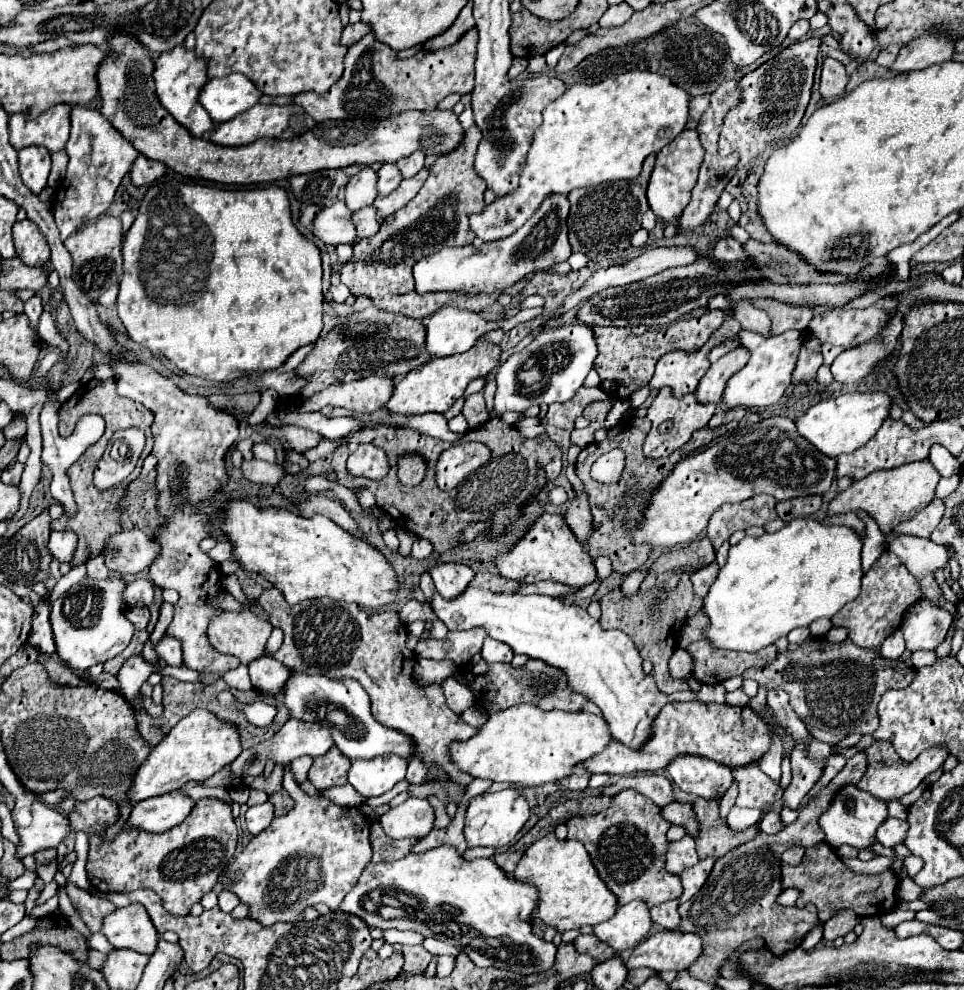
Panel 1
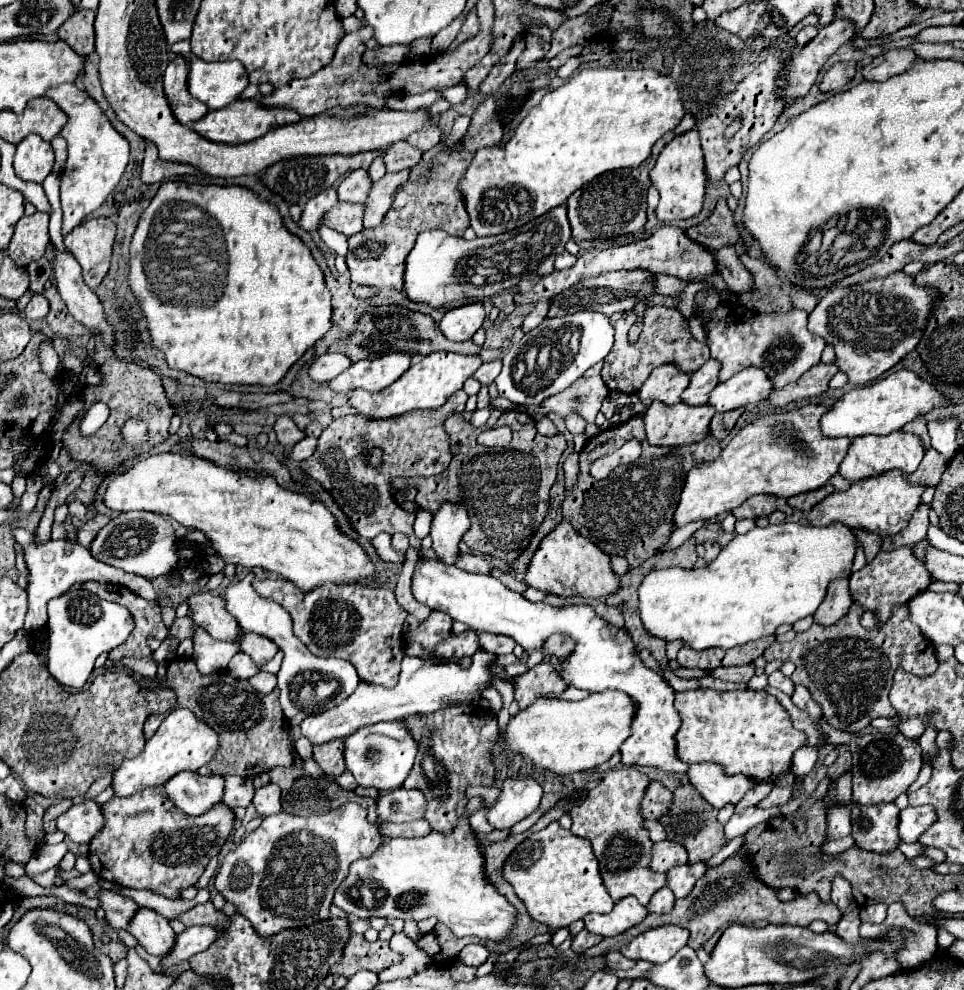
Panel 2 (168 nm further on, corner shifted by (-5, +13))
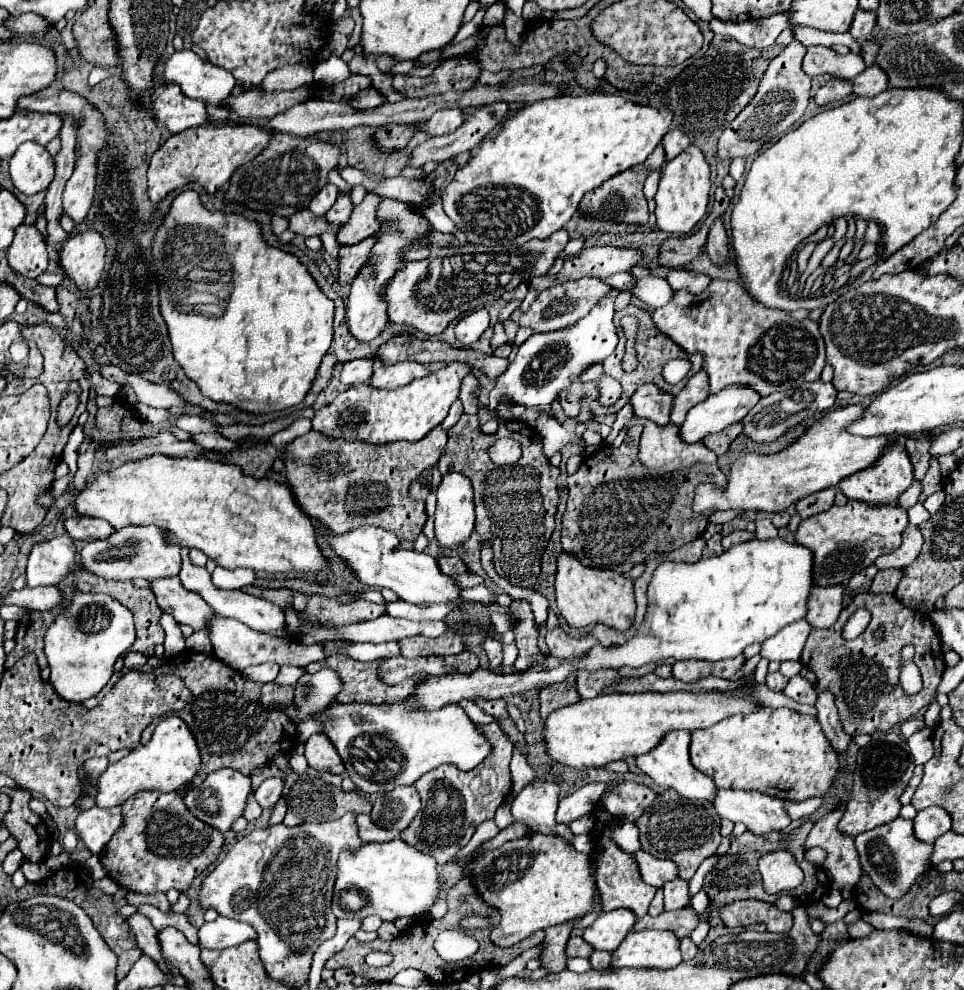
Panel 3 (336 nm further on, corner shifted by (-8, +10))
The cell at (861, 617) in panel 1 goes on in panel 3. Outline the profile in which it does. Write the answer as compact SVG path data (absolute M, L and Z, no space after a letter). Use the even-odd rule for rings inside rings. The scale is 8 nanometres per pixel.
M884 569L878 571L878 575L872 579L872 593L892 593L896 589L896 585L902 579L902 569Z

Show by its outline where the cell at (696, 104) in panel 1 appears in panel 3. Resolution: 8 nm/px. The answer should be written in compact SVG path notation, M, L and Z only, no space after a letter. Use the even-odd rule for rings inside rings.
M674 129L674 131L668 131L664 135L662 145L664 145L664 151L666 151L666 161L670 161L670 159L674 159L676 155L680 155L690 145L690 139L682 131Z

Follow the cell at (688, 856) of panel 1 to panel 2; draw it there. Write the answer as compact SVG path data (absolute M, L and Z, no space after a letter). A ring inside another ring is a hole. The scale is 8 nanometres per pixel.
M671 840L655 842L651 868L657 872L667 872L677 864L687 864L687 850L683 848L683 844L675 844Z

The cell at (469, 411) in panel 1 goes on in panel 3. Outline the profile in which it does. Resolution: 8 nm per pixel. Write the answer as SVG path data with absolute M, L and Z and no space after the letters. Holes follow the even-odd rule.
M436 427L430 431L420 443L410 443L410 441L398 441L398 443L388 443L380 447L372 447L368 443L358 443L358 441L344 441L344 439L330 439L322 433L310 431L302 437L296 437L292 443L286 445L286 451L278 451L274 455L274 445L272 443L240 443L234 451L228 455L222 453L222 459L226 463L238 465L246 475L252 475L256 479L262 479L274 465L274 457L282 459L286 465L286 479L288 485L296 497L296 503L300 509L310 515L312 519L318 519L326 527L330 527L334 533L346 533L350 529L356 529L360 525L376 525L382 529L392 531L400 541L408 539L414 541L426 523L426 513L424 513L424 501L410 499L408 489L412 481L428 467L436 465L444 447L446 447L448 435L442 431L442 427Z

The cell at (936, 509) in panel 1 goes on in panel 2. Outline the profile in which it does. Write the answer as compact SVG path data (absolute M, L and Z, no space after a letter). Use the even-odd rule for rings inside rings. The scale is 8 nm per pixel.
M921 504L913 512L907 528L903 528L903 532L899 532L899 536L891 536L893 548L897 548L897 546L915 546L917 542L921 542L927 536L929 512L931 512L931 504Z

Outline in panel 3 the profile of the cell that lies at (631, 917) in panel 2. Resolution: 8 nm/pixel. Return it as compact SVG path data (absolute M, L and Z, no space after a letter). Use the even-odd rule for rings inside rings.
M614 909L610 913L600 913L600 917L594 921L594 925L584 929L582 937L594 949L612 953L618 949L618 945L626 937L626 933L632 931L634 923L636 923L636 915L632 915L632 911Z

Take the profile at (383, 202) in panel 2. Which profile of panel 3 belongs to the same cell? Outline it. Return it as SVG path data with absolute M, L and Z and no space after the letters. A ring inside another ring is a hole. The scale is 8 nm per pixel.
M368 193L364 201L354 207L348 223L344 223L338 229L336 241L340 245L354 245L366 237L372 237L378 231L378 219L376 219L378 203L380 203L380 197L374 193Z

